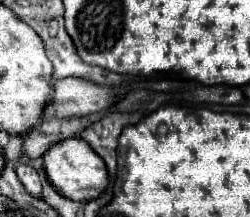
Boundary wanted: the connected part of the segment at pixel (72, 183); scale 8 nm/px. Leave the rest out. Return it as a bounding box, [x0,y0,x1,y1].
[44,138,108,200]

